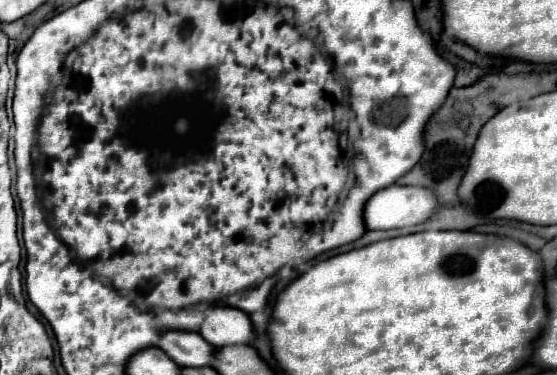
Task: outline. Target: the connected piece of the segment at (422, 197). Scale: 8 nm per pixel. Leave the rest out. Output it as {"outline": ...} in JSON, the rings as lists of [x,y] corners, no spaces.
{"outline":[[[389,185],[371,195],[363,207],[367,229],[397,229],[423,223],[437,209],[435,195],[423,187]]]}

